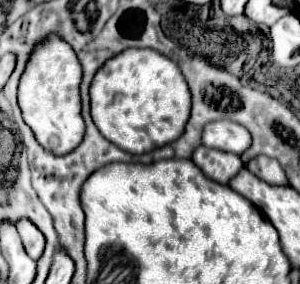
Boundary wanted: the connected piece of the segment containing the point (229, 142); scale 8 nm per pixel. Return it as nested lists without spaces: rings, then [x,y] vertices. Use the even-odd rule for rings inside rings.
[[[220,119],[220,121],[210,121],[204,131],[202,131],[202,145],[228,151],[228,153],[244,153],[252,143],[250,133],[232,121]]]

